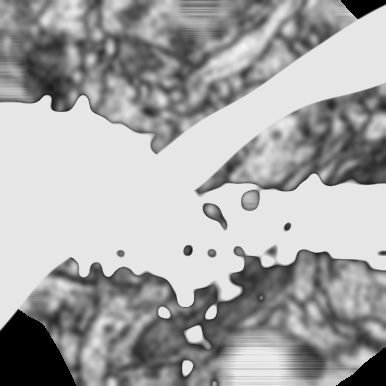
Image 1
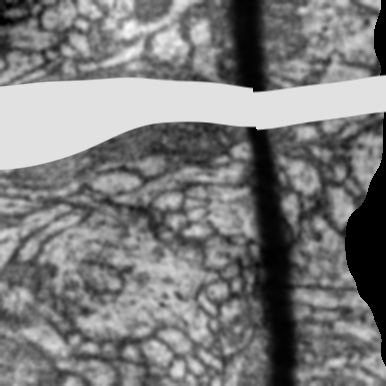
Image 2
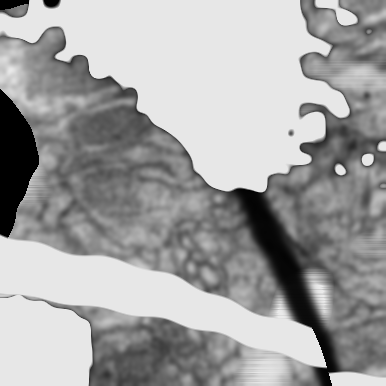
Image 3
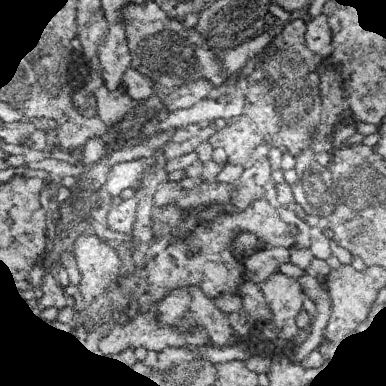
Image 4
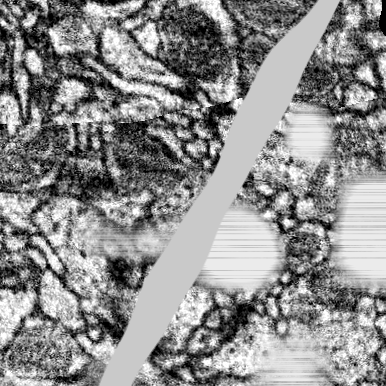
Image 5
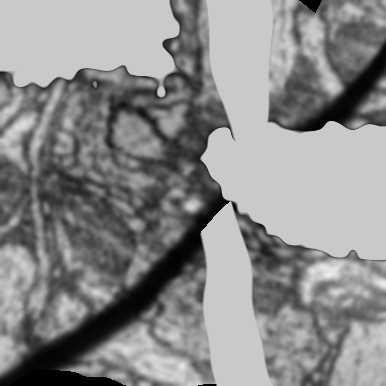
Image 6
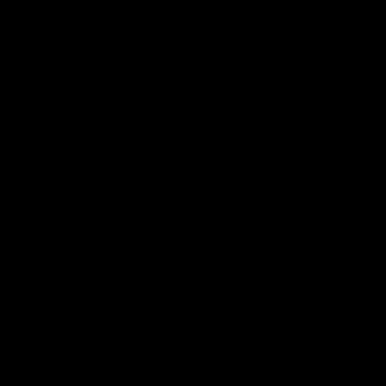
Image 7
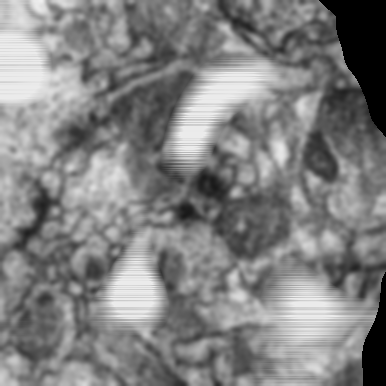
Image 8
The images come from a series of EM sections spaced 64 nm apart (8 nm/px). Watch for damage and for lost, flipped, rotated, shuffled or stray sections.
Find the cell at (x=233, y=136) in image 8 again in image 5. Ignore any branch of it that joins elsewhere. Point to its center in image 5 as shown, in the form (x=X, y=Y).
(x=120, y=53)

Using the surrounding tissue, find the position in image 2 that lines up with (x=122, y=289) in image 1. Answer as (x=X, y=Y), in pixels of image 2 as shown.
(x=48, y=219)

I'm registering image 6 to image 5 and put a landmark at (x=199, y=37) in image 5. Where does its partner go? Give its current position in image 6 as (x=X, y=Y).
(x=302, y=88)

